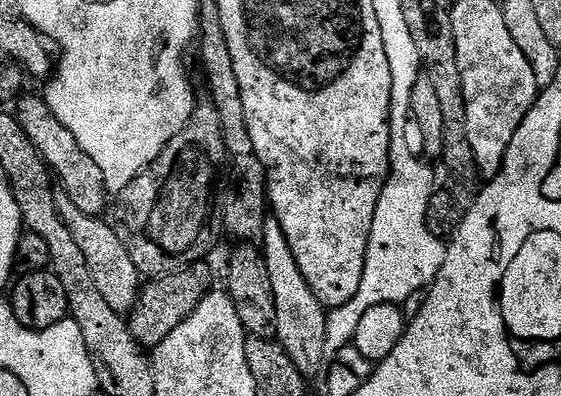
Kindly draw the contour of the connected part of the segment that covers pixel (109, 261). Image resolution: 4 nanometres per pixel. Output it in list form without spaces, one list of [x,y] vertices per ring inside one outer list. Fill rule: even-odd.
[[[62,188],[55,191],[55,207],[65,228],[69,228],[69,236],[77,240],[77,248],[81,248],[85,255],[85,264],[89,264],[89,272],[93,275],[93,284],[97,284],[97,292],[101,292],[101,297],[109,303],[109,308],[113,308],[113,312],[124,316],[130,315],[135,301],[139,298],[141,275],[133,264],[125,244],[119,239],[118,229],[110,221],[99,222],[103,220],[81,212],[81,208],[77,208],[73,200],[69,200]]]

